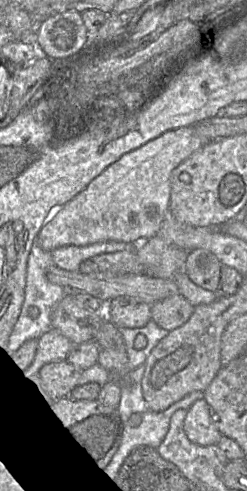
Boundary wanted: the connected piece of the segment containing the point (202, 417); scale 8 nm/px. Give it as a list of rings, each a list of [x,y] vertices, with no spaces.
[[[204,399],[195,401],[187,410],[184,431],[191,442],[201,446],[217,445],[222,436],[212,422],[209,406]]]

